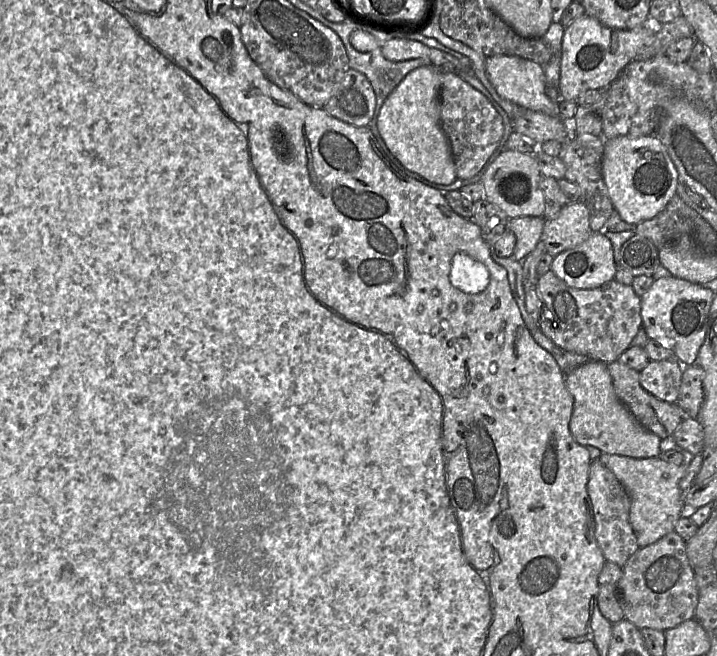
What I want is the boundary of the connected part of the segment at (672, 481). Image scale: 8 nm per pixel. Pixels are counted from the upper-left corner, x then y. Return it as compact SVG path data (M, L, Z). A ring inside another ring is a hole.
M602 453L599 461L616 476L630 496L630 523L639 548L651 545L674 531L684 509L679 481L688 466L668 463L659 457L633 458L608 453Z

